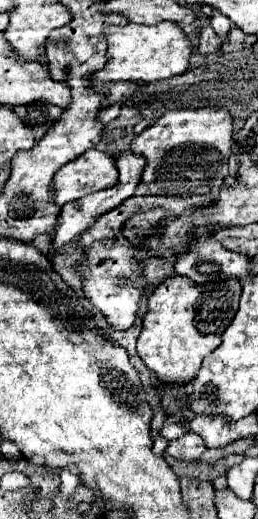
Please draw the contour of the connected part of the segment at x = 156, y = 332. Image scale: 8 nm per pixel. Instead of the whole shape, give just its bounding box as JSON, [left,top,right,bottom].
[138,276,240,384]

